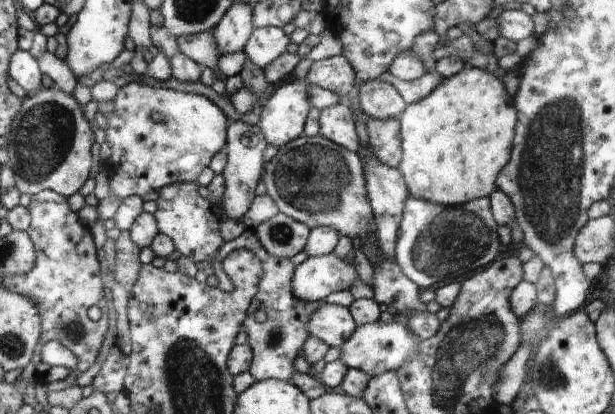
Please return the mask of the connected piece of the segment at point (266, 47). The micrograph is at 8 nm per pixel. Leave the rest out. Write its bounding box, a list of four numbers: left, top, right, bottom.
[243,27,288,70]

